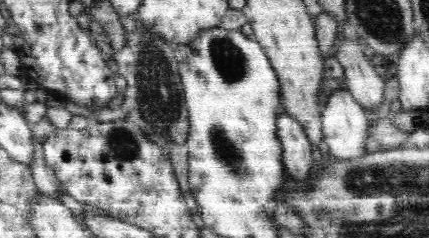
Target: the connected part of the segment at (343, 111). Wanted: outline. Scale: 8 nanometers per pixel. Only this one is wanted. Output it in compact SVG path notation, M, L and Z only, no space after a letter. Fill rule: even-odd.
M347 88L335 90L321 110L323 140L328 144L331 159L348 162L362 160L366 154L365 144L369 137L367 130L372 120L370 112L354 99Z

